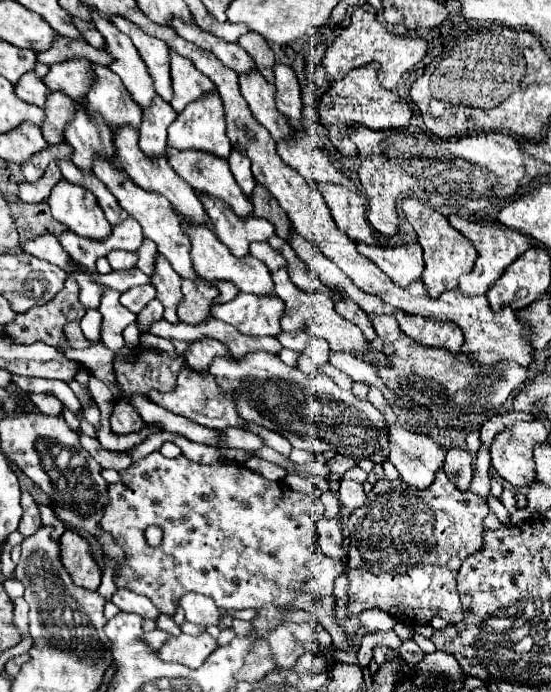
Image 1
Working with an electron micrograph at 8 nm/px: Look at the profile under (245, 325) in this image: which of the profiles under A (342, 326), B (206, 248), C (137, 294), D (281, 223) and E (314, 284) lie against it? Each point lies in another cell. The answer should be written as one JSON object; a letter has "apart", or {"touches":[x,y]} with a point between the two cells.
{"A":{"touches":[282,311]},"B":{"touches":[255,294]},"C":"apart","D":"apart","E":"apart"}

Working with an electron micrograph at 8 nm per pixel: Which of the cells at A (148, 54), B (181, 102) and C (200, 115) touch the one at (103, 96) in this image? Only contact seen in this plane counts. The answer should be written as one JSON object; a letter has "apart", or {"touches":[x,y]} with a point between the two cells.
{"A":"apart","B":"apart","C":"apart"}

